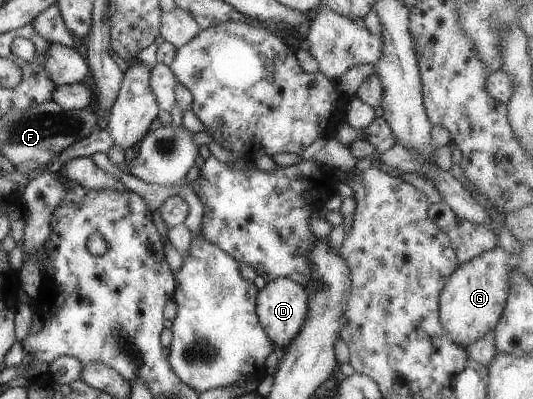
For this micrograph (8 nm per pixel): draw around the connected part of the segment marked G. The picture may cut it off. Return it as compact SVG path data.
M495 247L459 265L447 279L440 294L439 318L450 342L468 348L470 344L495 330L506 307L513 261L513 253L508 254L508 251Z

